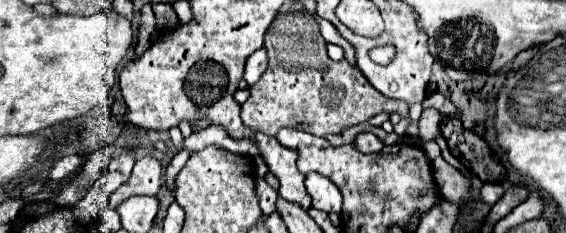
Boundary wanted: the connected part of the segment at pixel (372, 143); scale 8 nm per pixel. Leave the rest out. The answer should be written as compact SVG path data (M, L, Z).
M362 132L362 134L356 136L354 146L356 146L362 154L370 154L370 152L380 152L384 144L382 144L372 132Z

